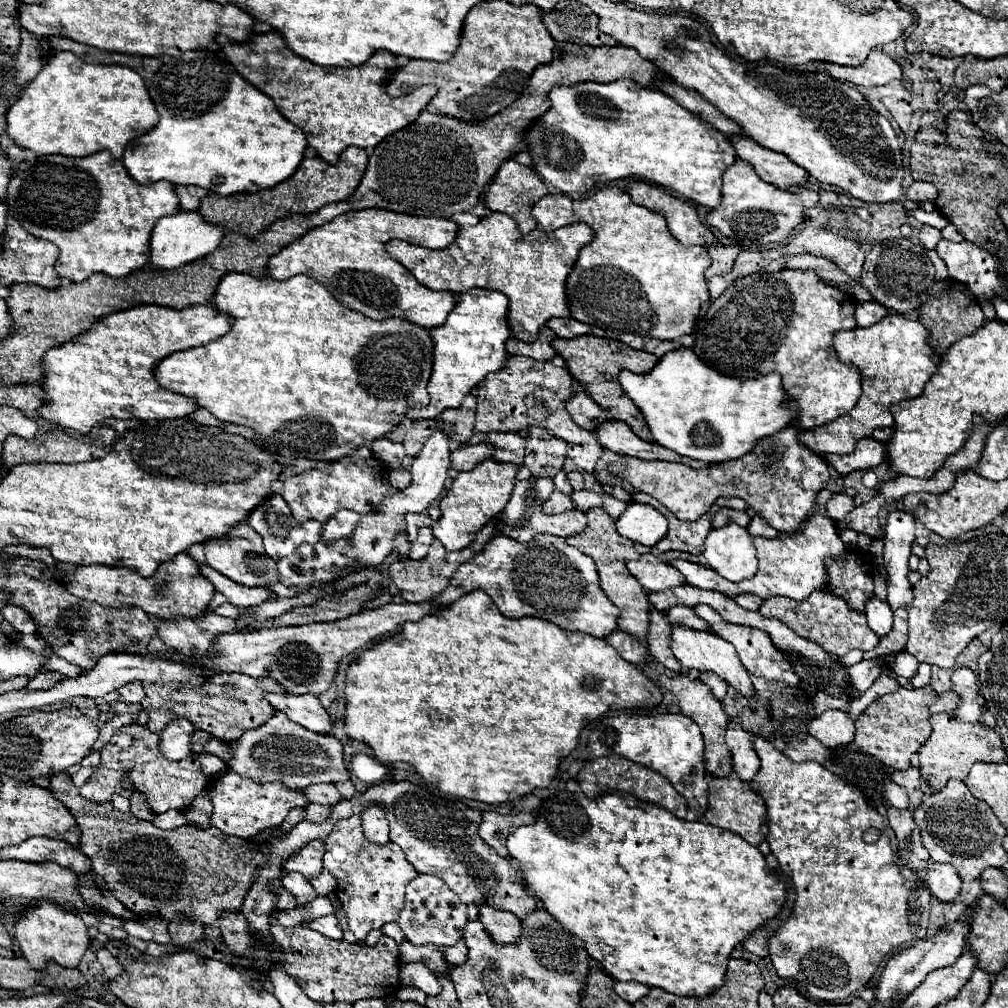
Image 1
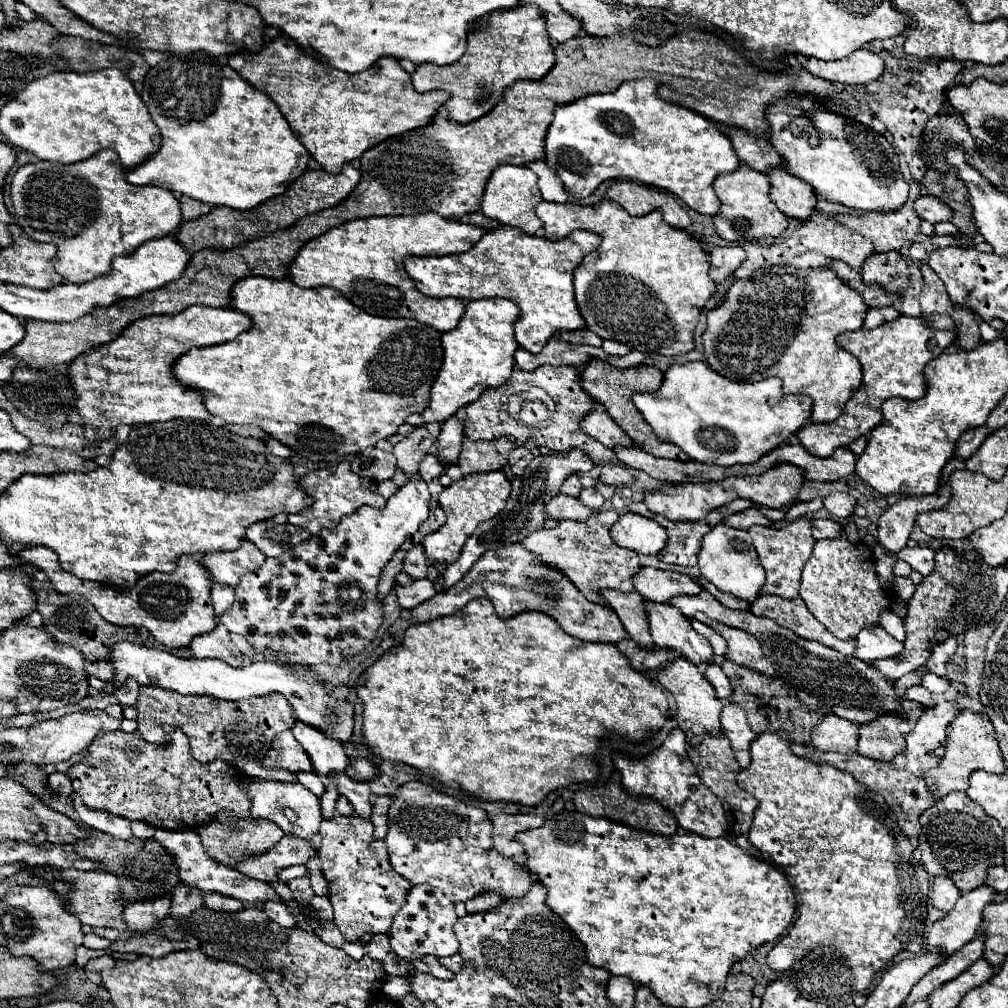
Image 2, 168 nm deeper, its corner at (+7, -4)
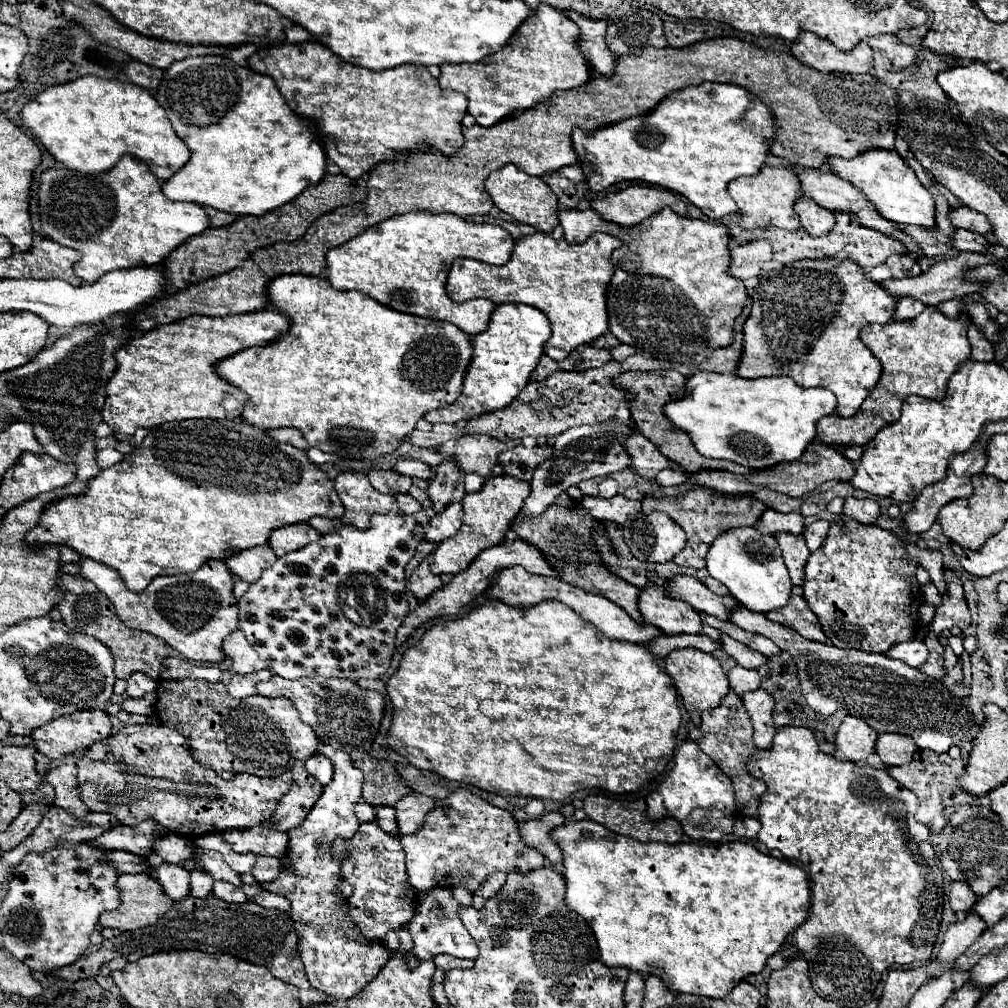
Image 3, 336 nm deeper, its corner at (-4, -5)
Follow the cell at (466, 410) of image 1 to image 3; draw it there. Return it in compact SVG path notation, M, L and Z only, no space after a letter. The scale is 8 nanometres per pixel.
M449 458L445 462L441 462L437 468L435 468L435 478L429 486L429 496L433 500L433 506L437 512L441 512L447 504L449 504L449 498L451 498L451 492L461 476L461 470L457 466L457 460L455 458Z

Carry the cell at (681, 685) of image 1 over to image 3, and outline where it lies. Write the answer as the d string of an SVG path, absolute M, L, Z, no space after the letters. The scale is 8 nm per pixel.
M685 648L685 650L673 652L669 658L665 658L665 670L671 676L671 680L675 682L675 688L681 694L683 704L691 714L701 714L703 710L717 708L729 692L727 674L721 670L719 662L711 654L705 654L701 650Z

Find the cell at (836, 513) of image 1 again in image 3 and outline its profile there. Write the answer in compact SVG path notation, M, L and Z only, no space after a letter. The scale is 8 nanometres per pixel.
M845 498L843 514L861 524L873 524L879 516L879 504L873 498Z

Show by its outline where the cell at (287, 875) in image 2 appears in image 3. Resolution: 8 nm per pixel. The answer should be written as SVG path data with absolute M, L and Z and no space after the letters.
M259 856L257 858L257 866L253 868L253 876L255 876L255 880L259 880L259 882L271 882L271 880L275 880L279 874L281 874L281 870L285 870L285 866L283 866L283 862L279 860L279 858L269 858L269 856Z

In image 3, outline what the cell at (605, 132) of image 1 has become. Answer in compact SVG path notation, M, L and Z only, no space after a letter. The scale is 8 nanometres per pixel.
M703 82L687 86L683 90L665 96L651 112L643 116L631 116L615 124L607 124L595 130L573 128L571 132L577 164L585 174L585 182L591 192L601 192L617 182L649 182L677 194L683 194L705 216L719 220L725 214L737 212L737 204L727 192L727 184L739 176L753 176L761 170L769 144L773 140L773 116L771 110L761 104L757 96L735 84Z

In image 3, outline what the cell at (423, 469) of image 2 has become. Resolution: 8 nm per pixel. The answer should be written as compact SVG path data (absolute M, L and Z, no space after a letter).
M411 458L399 460L399 462L393 466L393 470L401 472L401 474L405 474L405 476L411 476L411 478L413 478L413 476L425 478L425 480L435 478L435 468L433 468L433 466L429 466L429 464L421 462L421 460L411 460Z

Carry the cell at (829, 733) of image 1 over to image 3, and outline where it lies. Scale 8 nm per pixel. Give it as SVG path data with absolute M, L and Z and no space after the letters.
M845 716L835 734L835 752L843 760L865 760L875 750L877 732L853 716Z

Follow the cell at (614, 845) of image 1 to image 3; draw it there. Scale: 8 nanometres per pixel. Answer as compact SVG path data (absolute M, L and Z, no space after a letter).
M583 820L583 822L567 822L565 826L559 826L557 830L551 830L553 842L559 844L563 852L563 866L565 866L565 882L567 882L567 892L565 892L565 904L571 906L577 914L581 914L597 940L599 952L601 952L601 962L605 966L615 966L615 968L627 968L631 972L643 972L645 976L659 976L663 978L663 984L671 992L681 992L681 994L695 994L695 996L707 996L707 998L725 998L743 978L749 974L757 974L763 970L767 958L775 954L785 938L805 922L809 908L811 908L811 898L809 898L809 882L807 874L791 864L789 860L775 858L769 854L759 852L751 842L679 842L679 844L661 844L661 842L637 842L633 838L625 838L621 834L613 834L613 830L607 830L605 826L593 822L593 820Z

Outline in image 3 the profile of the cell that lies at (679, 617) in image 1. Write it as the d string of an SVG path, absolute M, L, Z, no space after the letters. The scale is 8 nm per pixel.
M721 634L721 640L719 640L719 642L721 642L723 650L725 650L731 658L735 658L735 662L737 662L739 666L743 666L743 668L757 668L759 664L763 666L763 664L767 662L767 658L765 658L763 654L759 654L759 652L747 648L745 644L733 640L731 636Z

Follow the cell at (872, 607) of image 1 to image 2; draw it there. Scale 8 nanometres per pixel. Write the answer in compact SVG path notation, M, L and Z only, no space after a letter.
M870 627L862 629L858 633L858 647L856 647L856 657L862 661L874 661L874 659L890 659L902 653L904 645L890 637L882 627Z

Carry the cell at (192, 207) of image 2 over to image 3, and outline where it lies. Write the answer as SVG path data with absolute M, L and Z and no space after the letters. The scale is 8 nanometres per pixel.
M205 206L205 212L209 216L209 226L227 226L227 224L231 224L237 218L235 214L227 214L227 212L209 208L209 206Z

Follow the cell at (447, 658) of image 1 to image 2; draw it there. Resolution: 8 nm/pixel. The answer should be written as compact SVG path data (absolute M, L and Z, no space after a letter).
M486 599L470 601L462 611L454 615L410 625L410 631L406 631L406 641L402 645L392 647L376 661L376 679L372 679L372 671L368 669L356 683L356 691L358 691L358 697L364 701L364 739L368 743L370 753L416 767L424 775L440 781L442 785L452 789L462 789L468 795L480 797L484 801L514 801L528 807L540 805L550 791L558 787L566 787L572 781L574 783L596 781L598 779L598 765L596 765L598 741L604 739L608 733L614 733L630 743L640 743L648 739L652 731L658 731L664 725L666 713L668 713L668 699L662 687L656 687L644 673L634 671L630 661L626 661L622 653L618 653L616 645L584 643L580 639L574 639L552 617L538 611L518 613L504 621L494 613L494 607Z

